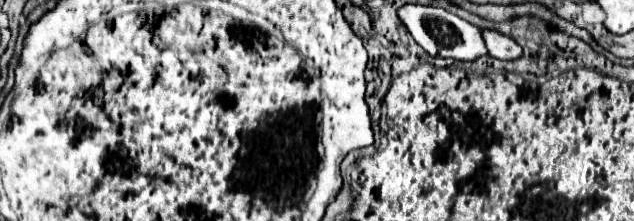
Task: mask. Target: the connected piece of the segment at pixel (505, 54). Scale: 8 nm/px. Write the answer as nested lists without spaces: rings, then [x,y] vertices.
[[[482,31],[484,35],[484,41],[488,43],[488,53],[496,59],[502,59],[502,61],[514,61],[514,59],[520,59],[522,57],[522,49],[516,41],[512,41],[510,37],[504,37],[500,35],[498,31]]]

